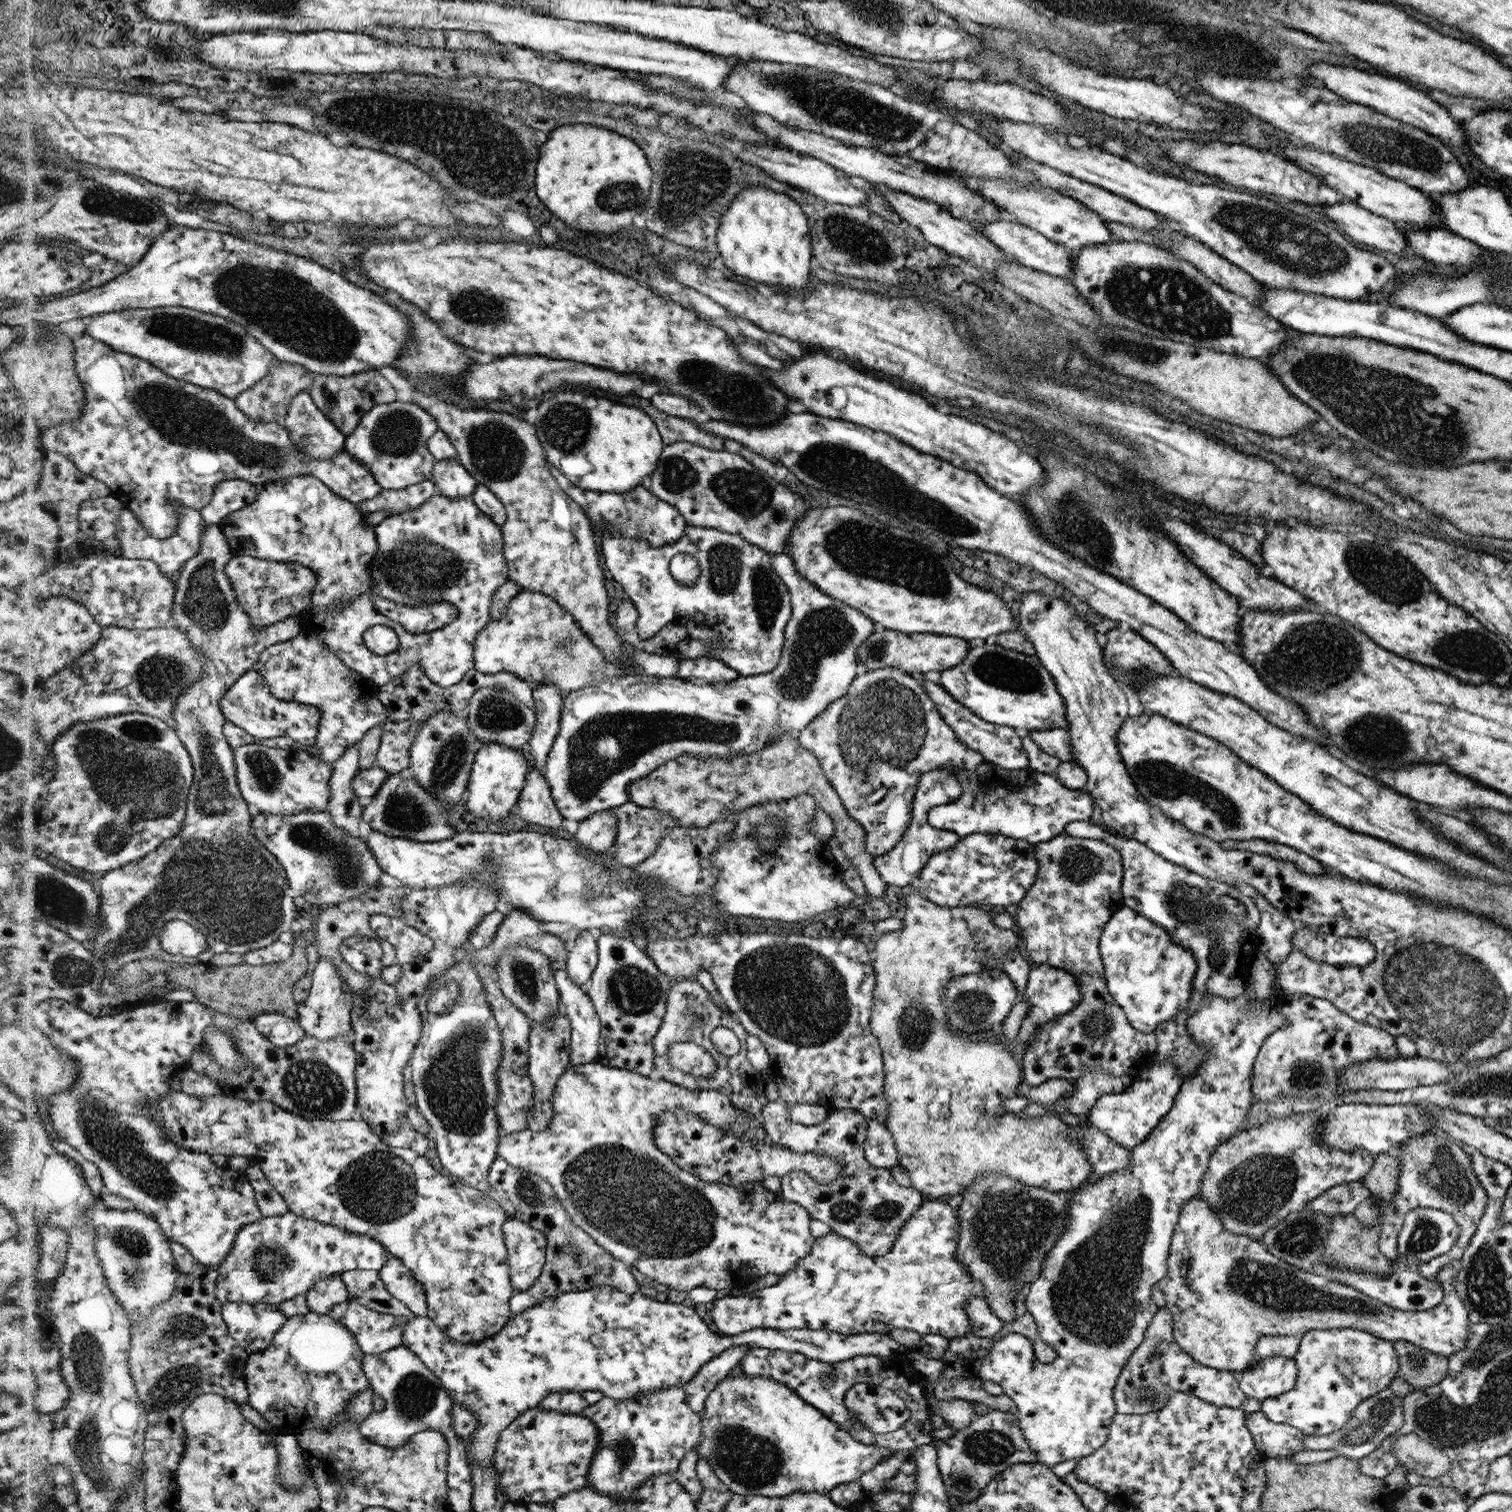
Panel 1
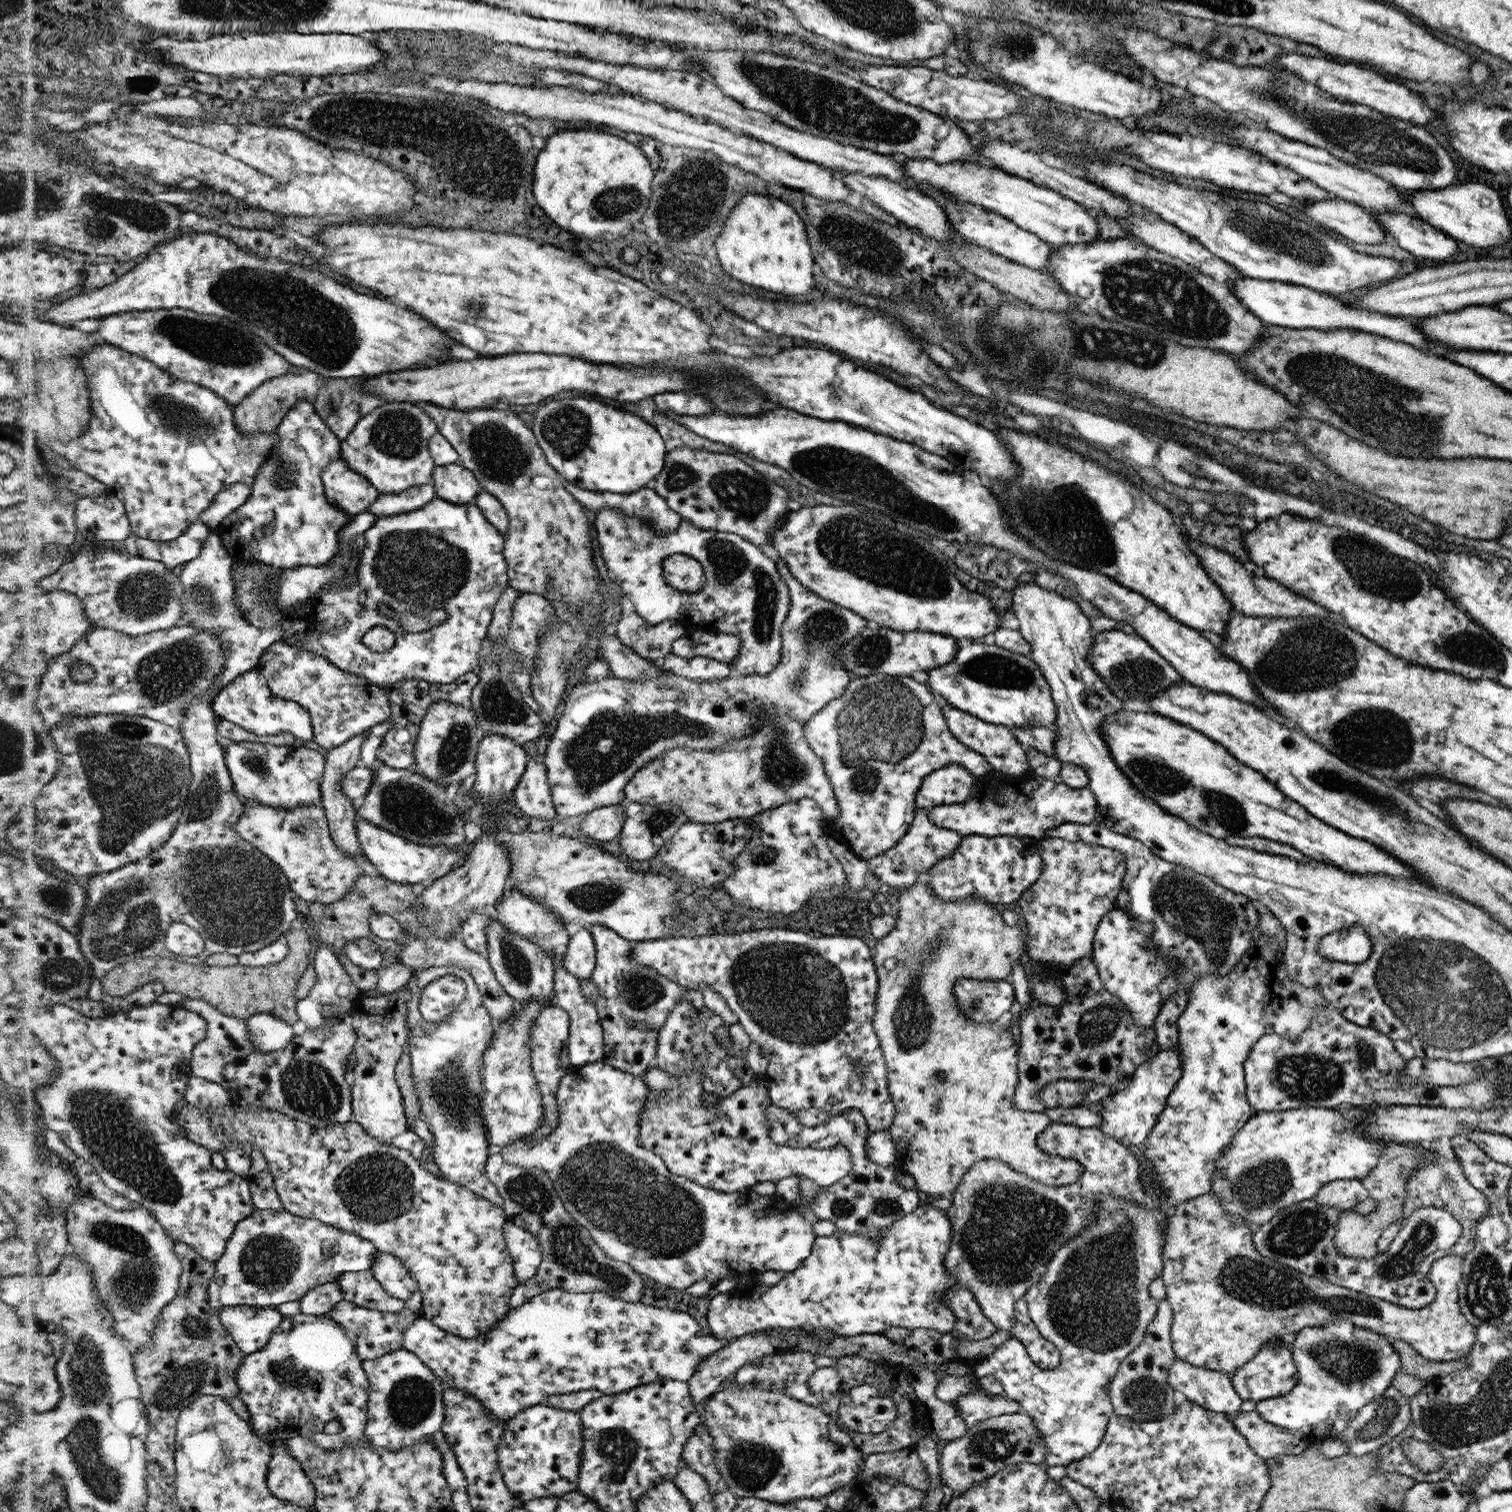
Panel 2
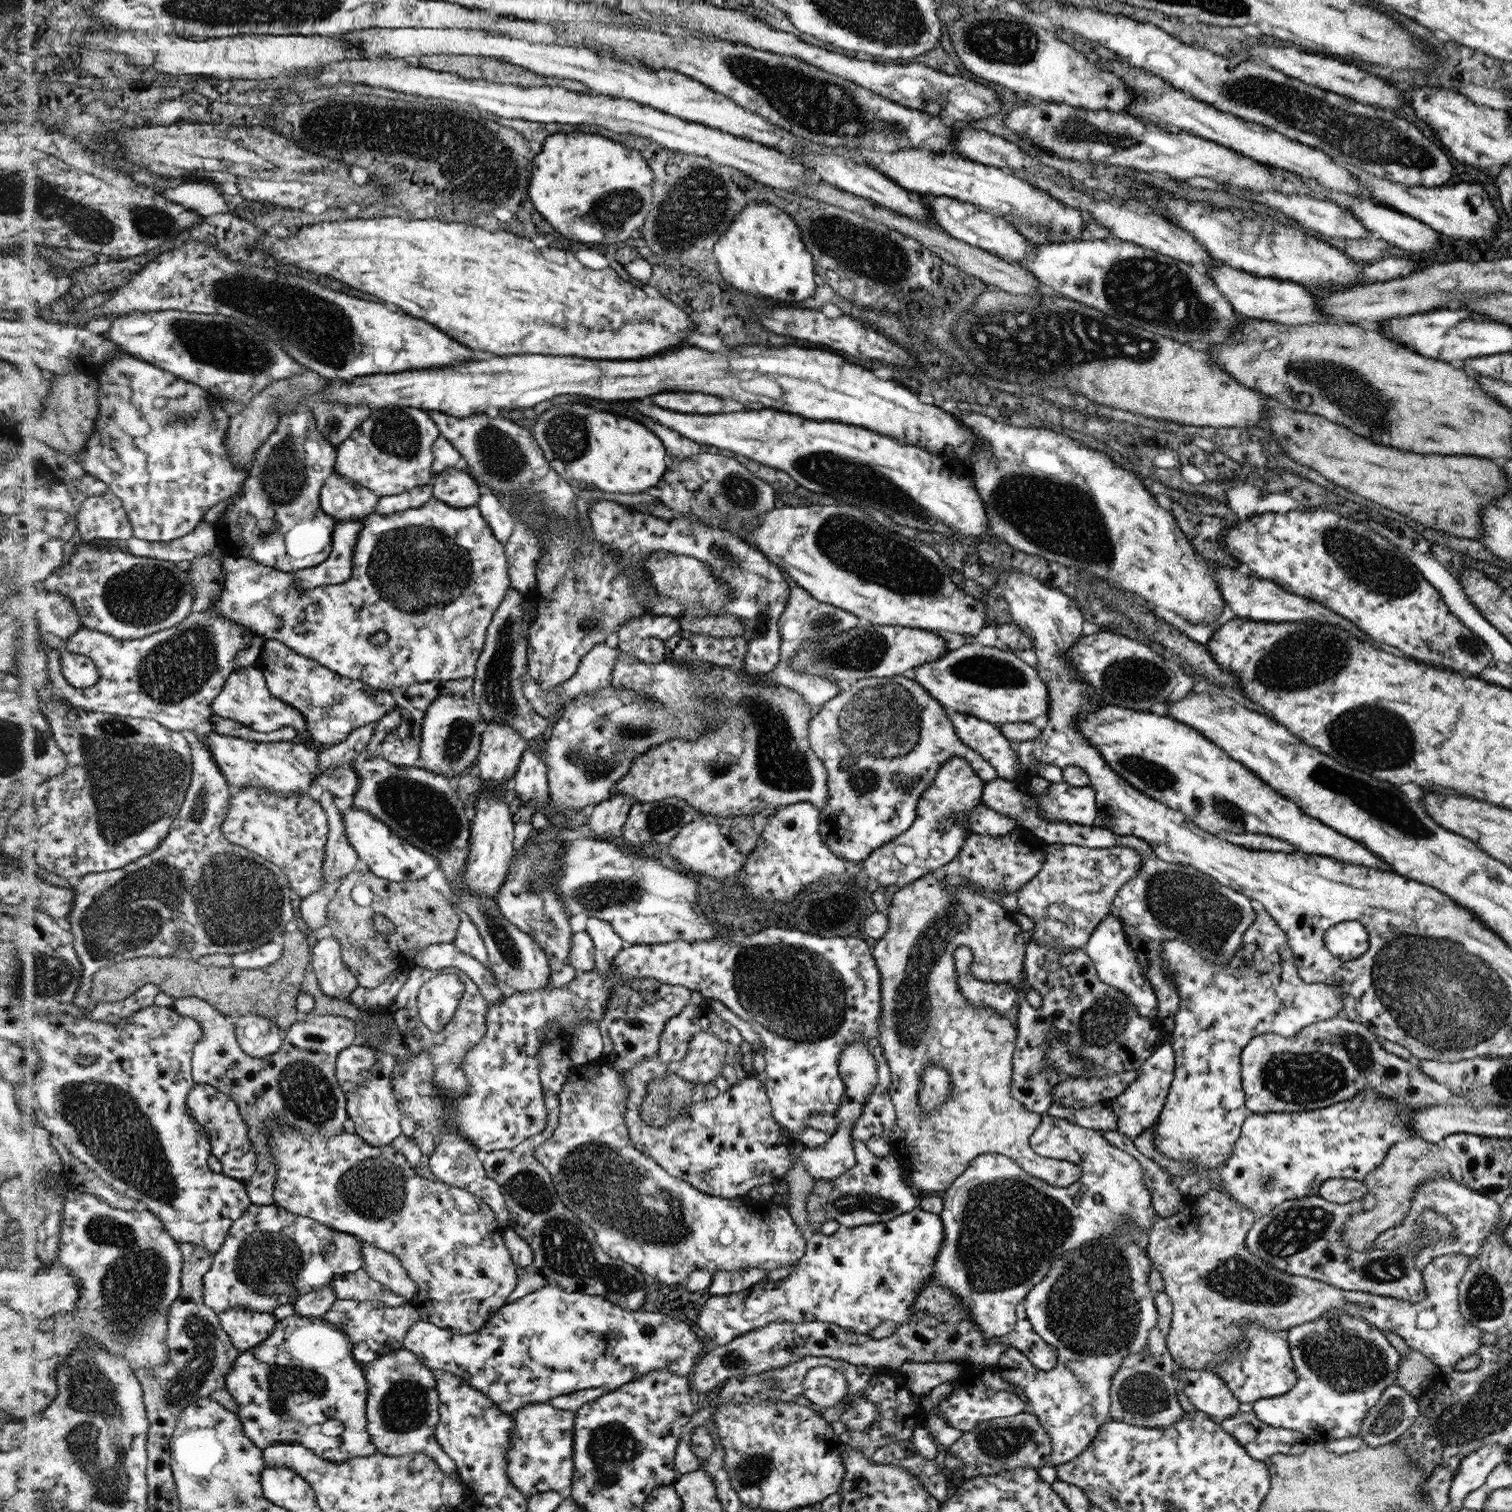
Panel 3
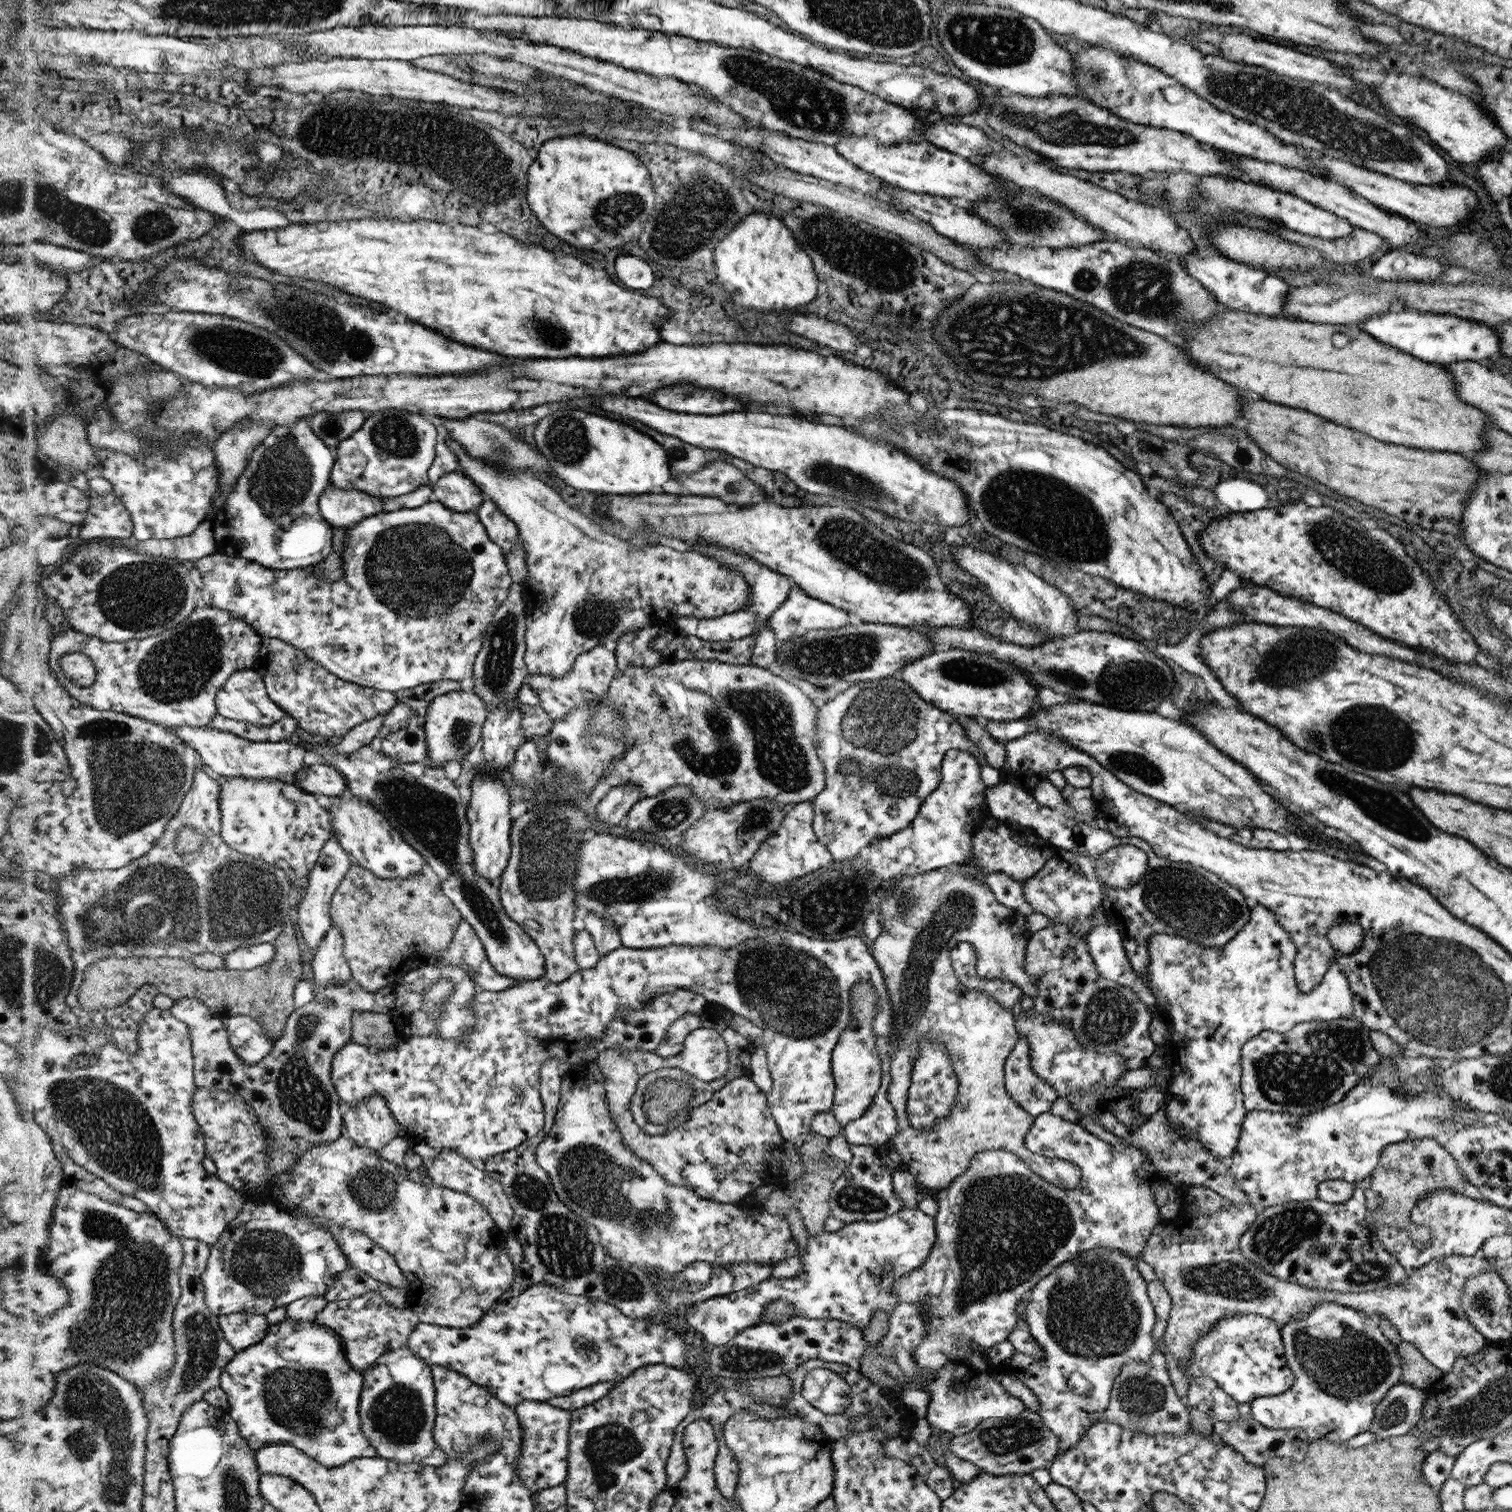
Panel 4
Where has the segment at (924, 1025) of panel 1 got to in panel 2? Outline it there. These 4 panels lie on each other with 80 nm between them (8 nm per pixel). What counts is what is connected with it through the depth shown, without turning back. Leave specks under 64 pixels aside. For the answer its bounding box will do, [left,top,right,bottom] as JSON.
[873,879,1082,1198]

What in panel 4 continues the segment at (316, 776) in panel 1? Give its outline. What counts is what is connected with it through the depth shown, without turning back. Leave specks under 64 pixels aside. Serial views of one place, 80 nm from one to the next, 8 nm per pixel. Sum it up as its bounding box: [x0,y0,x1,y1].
[167,726,305,784]

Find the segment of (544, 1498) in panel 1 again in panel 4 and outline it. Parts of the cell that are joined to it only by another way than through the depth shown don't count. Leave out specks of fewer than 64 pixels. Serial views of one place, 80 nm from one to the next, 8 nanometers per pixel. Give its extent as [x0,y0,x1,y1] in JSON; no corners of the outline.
[514,1400,573,1494]

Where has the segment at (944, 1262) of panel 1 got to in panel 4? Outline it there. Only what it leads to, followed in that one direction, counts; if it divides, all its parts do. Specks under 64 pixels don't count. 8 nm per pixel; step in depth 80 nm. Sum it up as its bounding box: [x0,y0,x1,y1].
[683,1209,934,1347]

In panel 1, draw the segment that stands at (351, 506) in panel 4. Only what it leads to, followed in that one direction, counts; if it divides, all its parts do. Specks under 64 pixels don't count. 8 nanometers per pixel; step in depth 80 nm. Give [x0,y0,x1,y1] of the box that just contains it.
[43,334,383,538]

